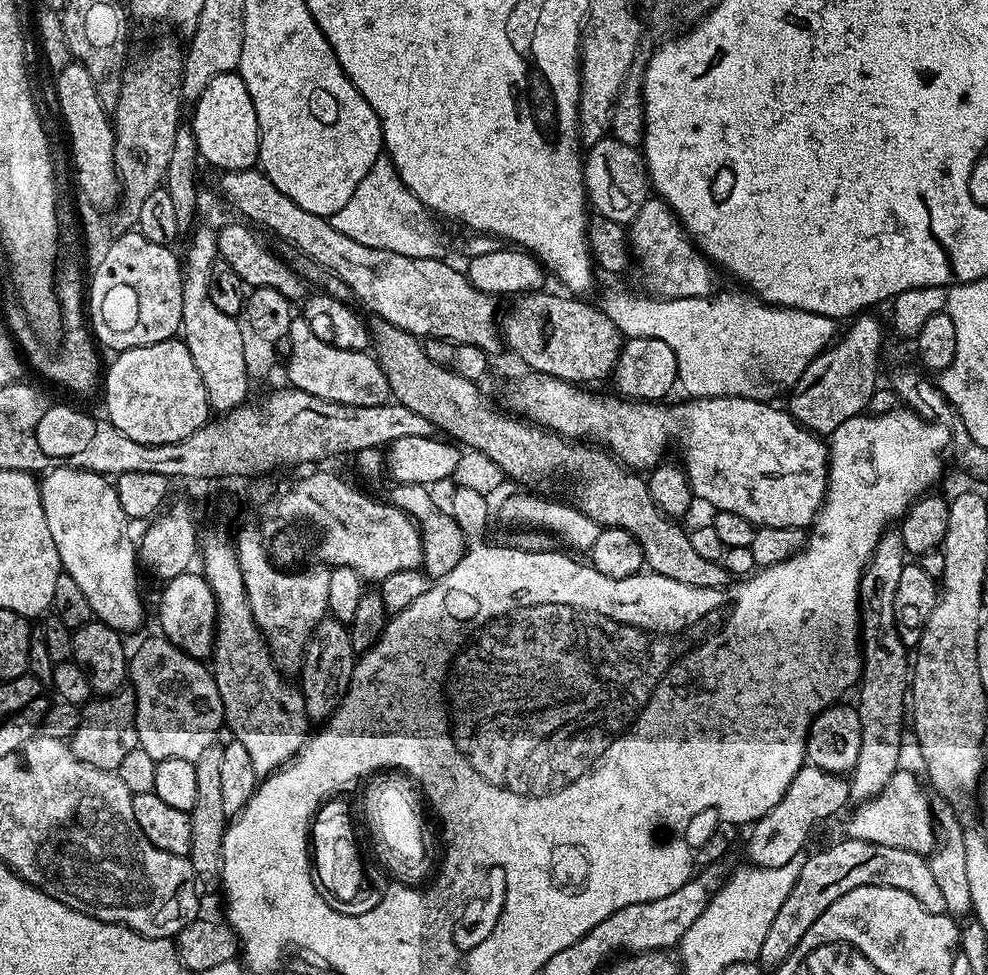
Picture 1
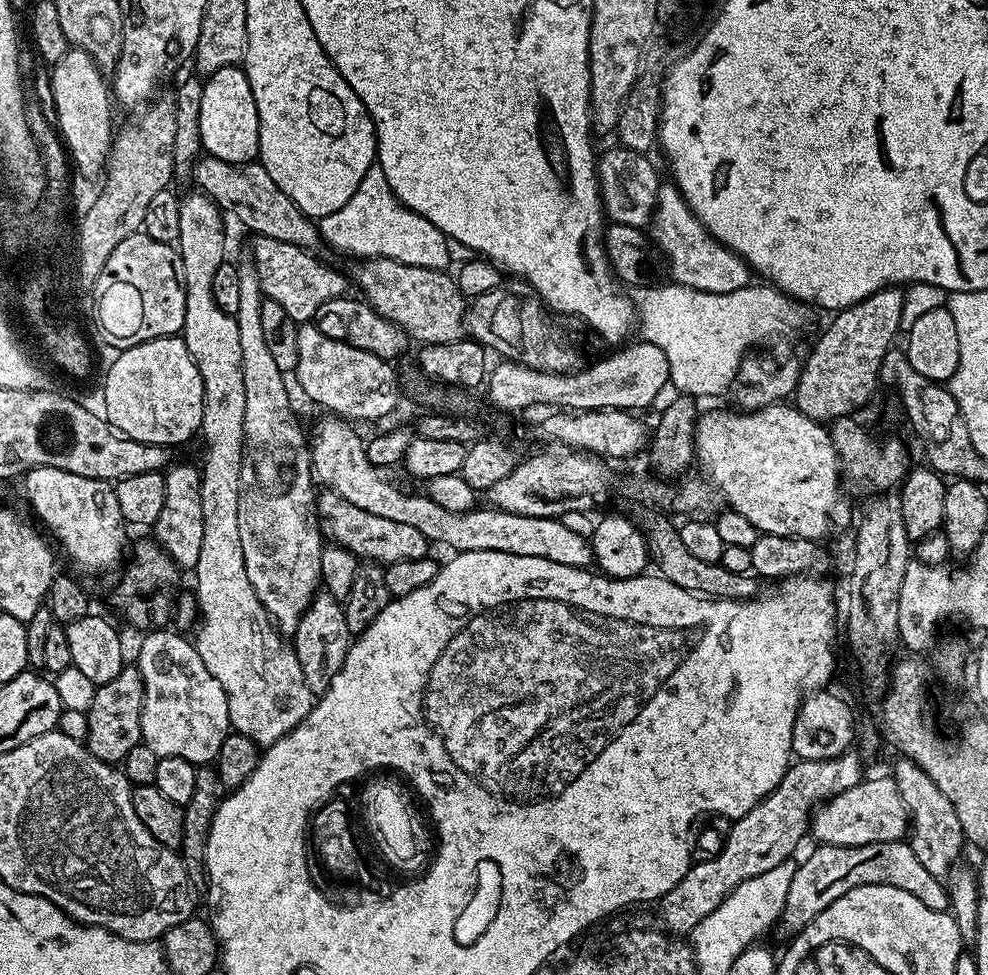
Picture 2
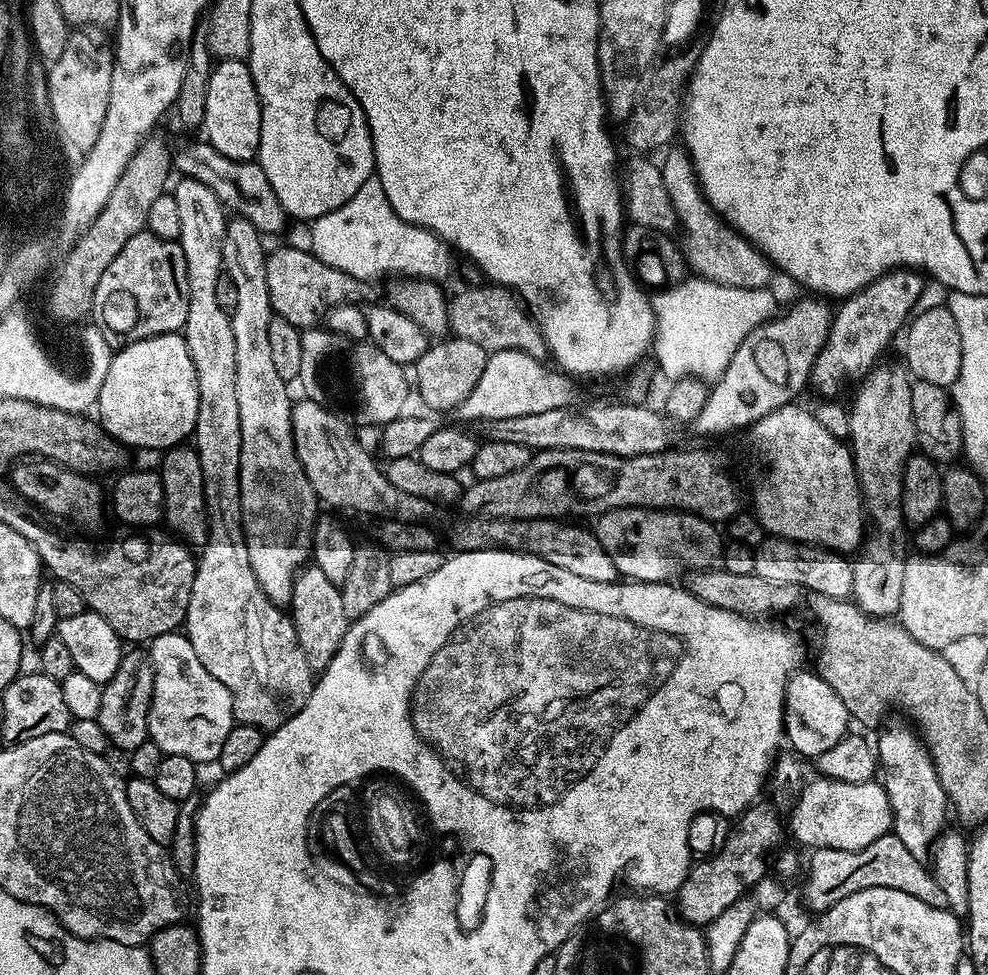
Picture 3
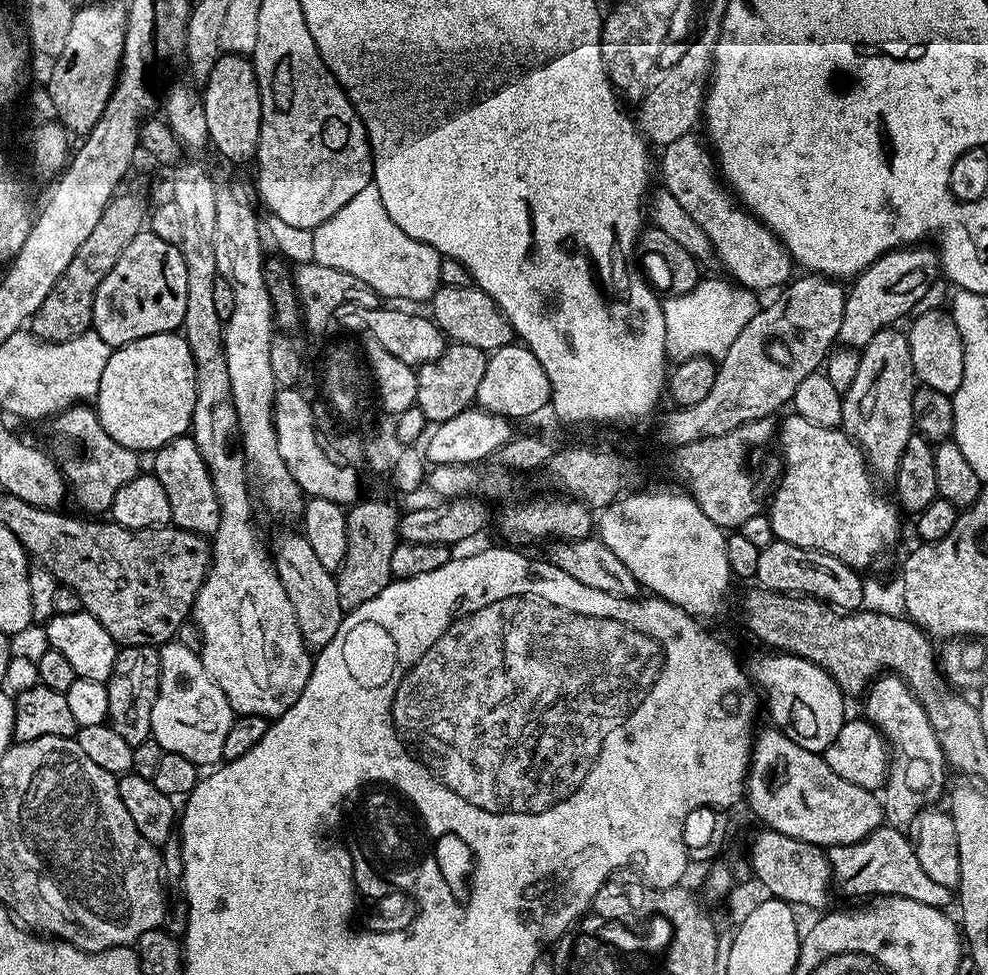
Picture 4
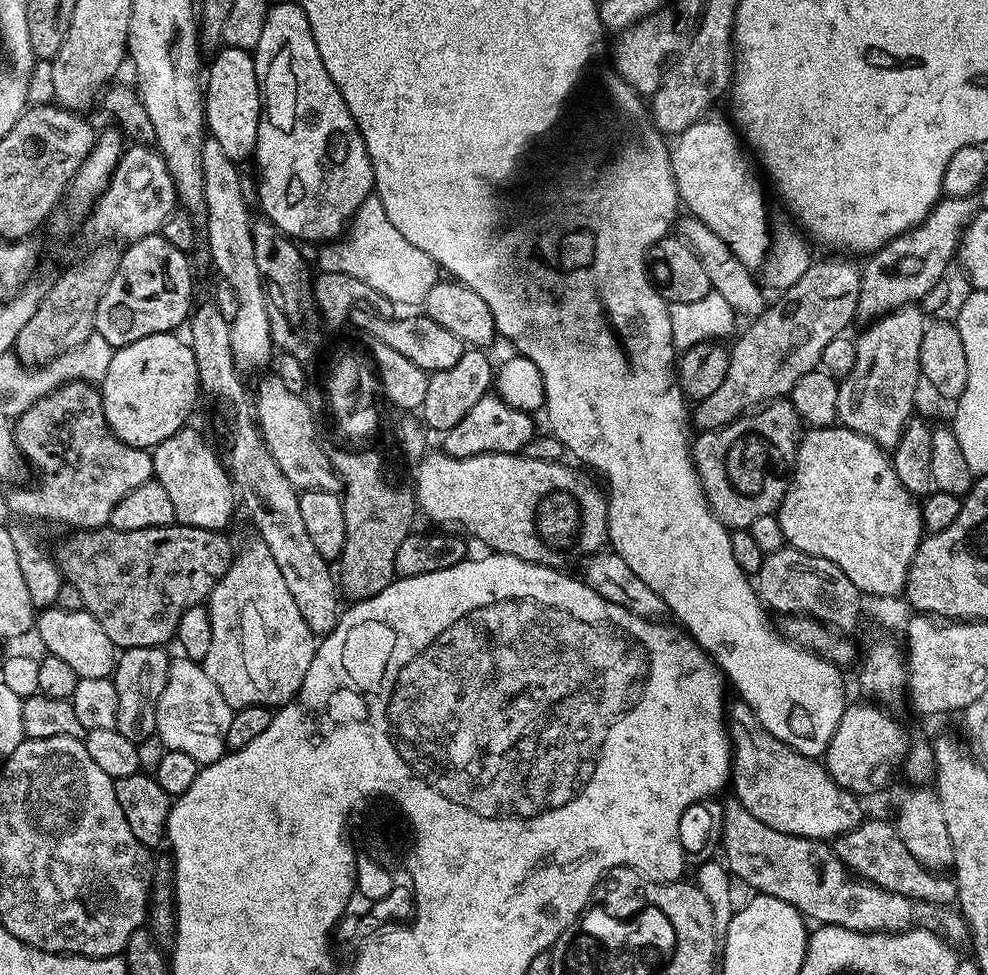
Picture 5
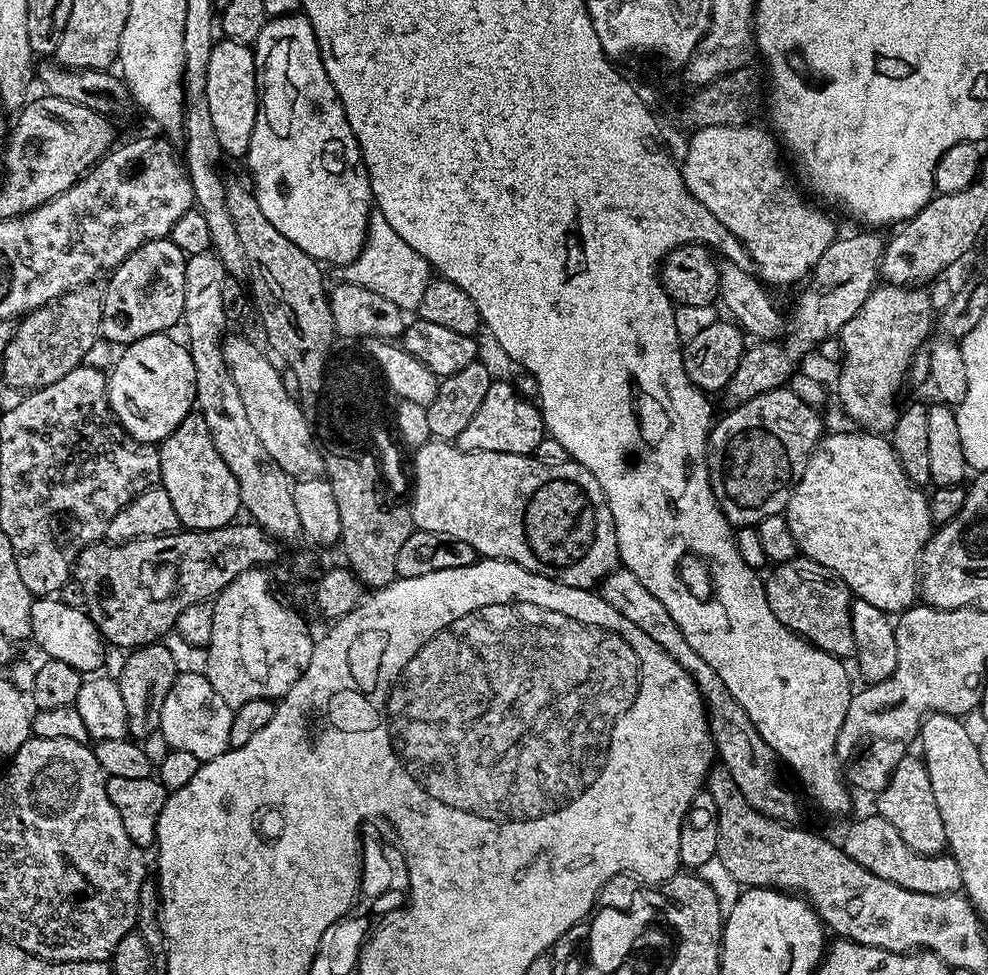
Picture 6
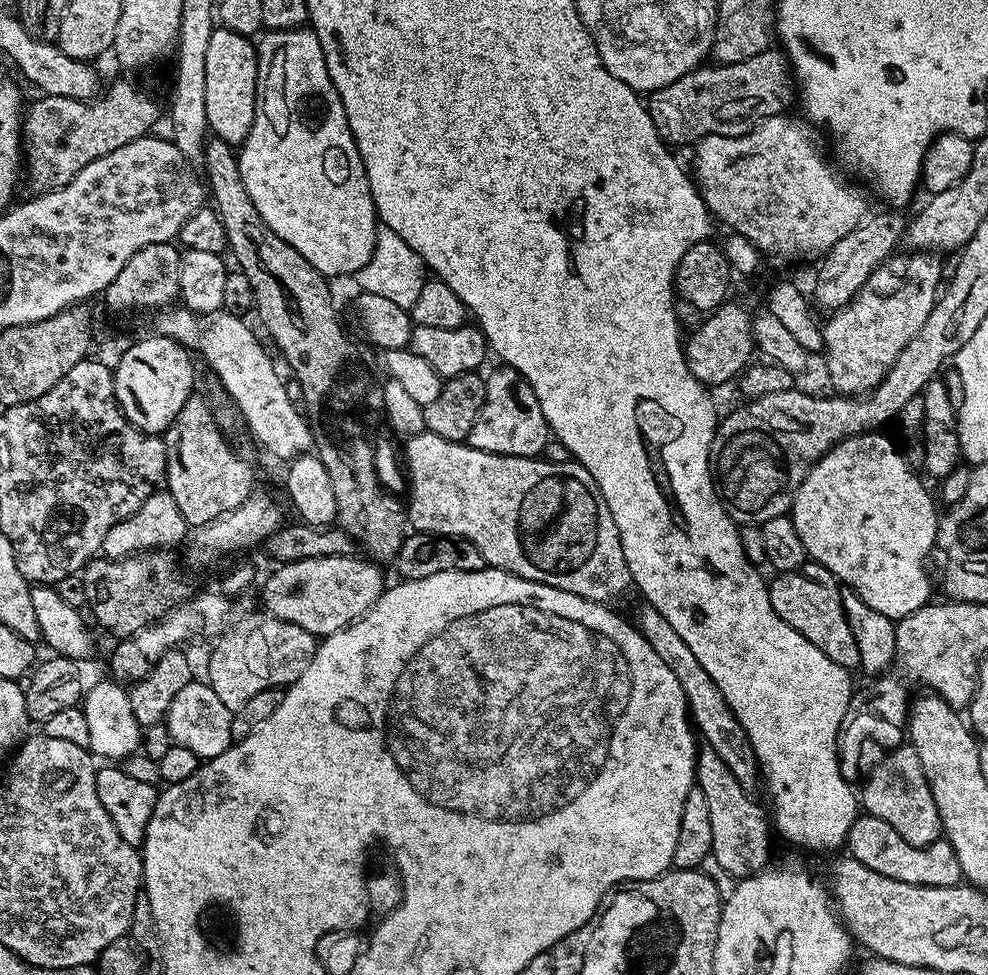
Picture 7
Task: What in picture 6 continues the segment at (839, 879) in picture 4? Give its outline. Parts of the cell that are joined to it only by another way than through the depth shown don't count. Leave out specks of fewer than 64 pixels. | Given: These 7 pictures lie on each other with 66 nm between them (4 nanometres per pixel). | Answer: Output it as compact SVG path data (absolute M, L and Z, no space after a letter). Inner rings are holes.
M879 814L864 816L856 820L844 832L842 847L854 862L866 866L870 874L878 874L878 878L886 878L894 882L894 886L902 886L902 890L914 890L918 894L942 894L943 896L957 895L963 889L962 870L958 870L958 862L951 854L938 856L923 856L918 854L902 837L898 830L886 822Z

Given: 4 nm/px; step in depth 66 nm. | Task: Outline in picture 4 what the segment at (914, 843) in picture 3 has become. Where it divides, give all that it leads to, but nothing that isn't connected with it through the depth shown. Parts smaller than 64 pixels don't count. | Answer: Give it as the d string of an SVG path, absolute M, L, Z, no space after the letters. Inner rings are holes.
M881 674L876 677L875 680L872 681L870 687L867 689L866 695L863 697L864 700L864 712L863 715L867 717L871 723L875 724L877 728L880 729L880 733L884 735L885 741L890 749L890 767L888 769L888 779L882 789L882 803L884 805L884 818L889 828L899 828L901 830L908 830L915 825L919 815L924 811L925 808L935 805L937 803L936 800L940 795L944 792L944 779L950 775L950 769L948 766L948 761L944 758L944 751L942 750L942 746L938 742L938 738L934 734L934 726L930 726L930 722L928 721L928 715L926 714L926 710L921 706L920 699L915 696L912 692L912 689L909 688L908 683L905 682L903 678L897 676L895 674Z

